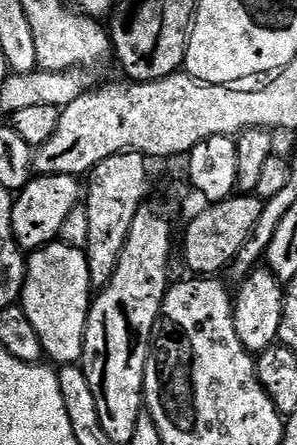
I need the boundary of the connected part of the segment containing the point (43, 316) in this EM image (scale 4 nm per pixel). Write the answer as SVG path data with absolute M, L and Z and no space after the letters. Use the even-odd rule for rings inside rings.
M58 240L28 255L25 268L25 288L20 305L25 307L27 320L39 332L45 349L45 358L54 358L57 364L77 364L85 351L85 329L91 305L89 262L84 249L68 246Z

